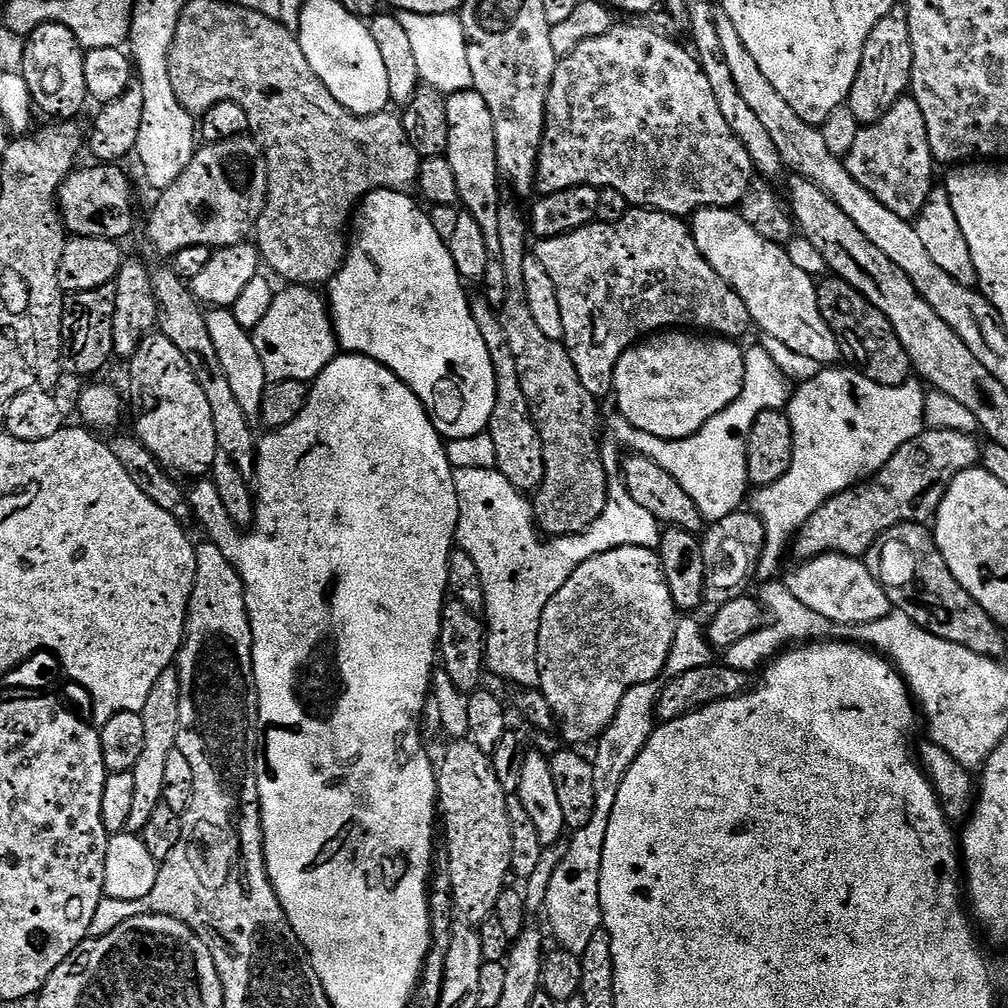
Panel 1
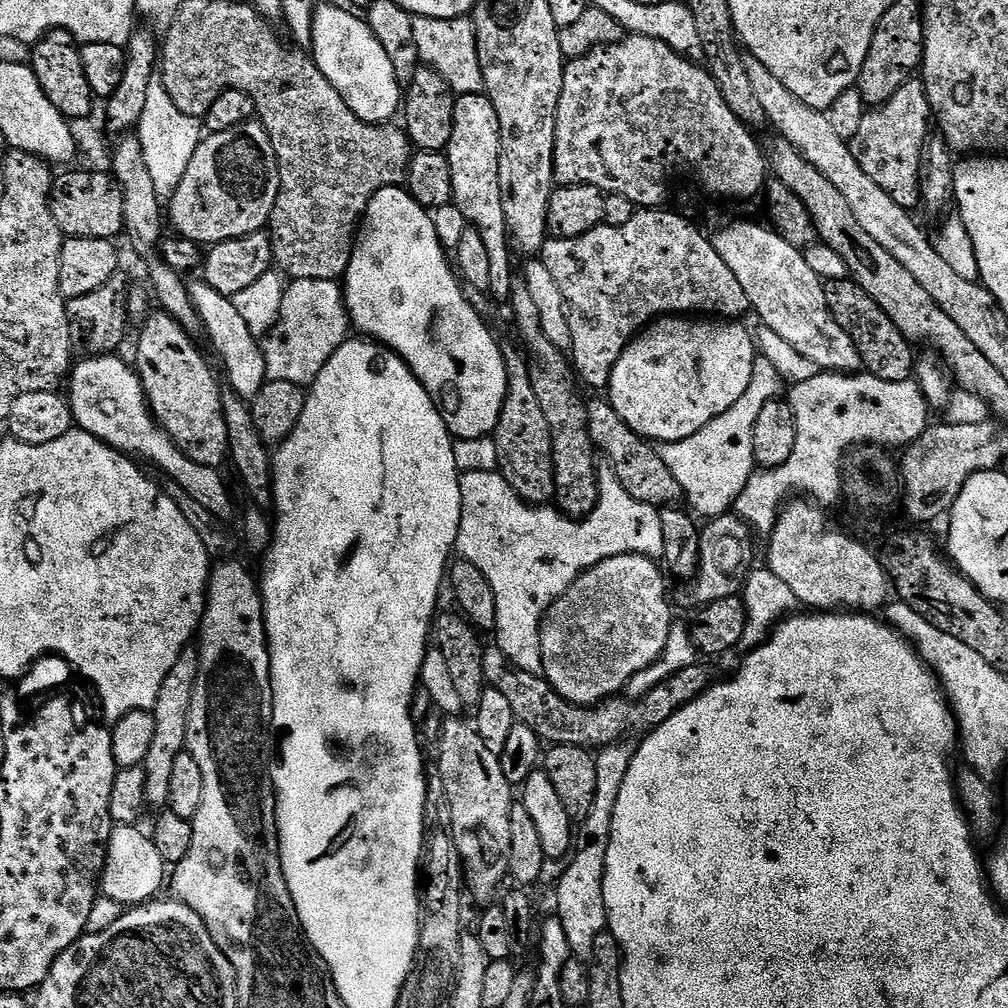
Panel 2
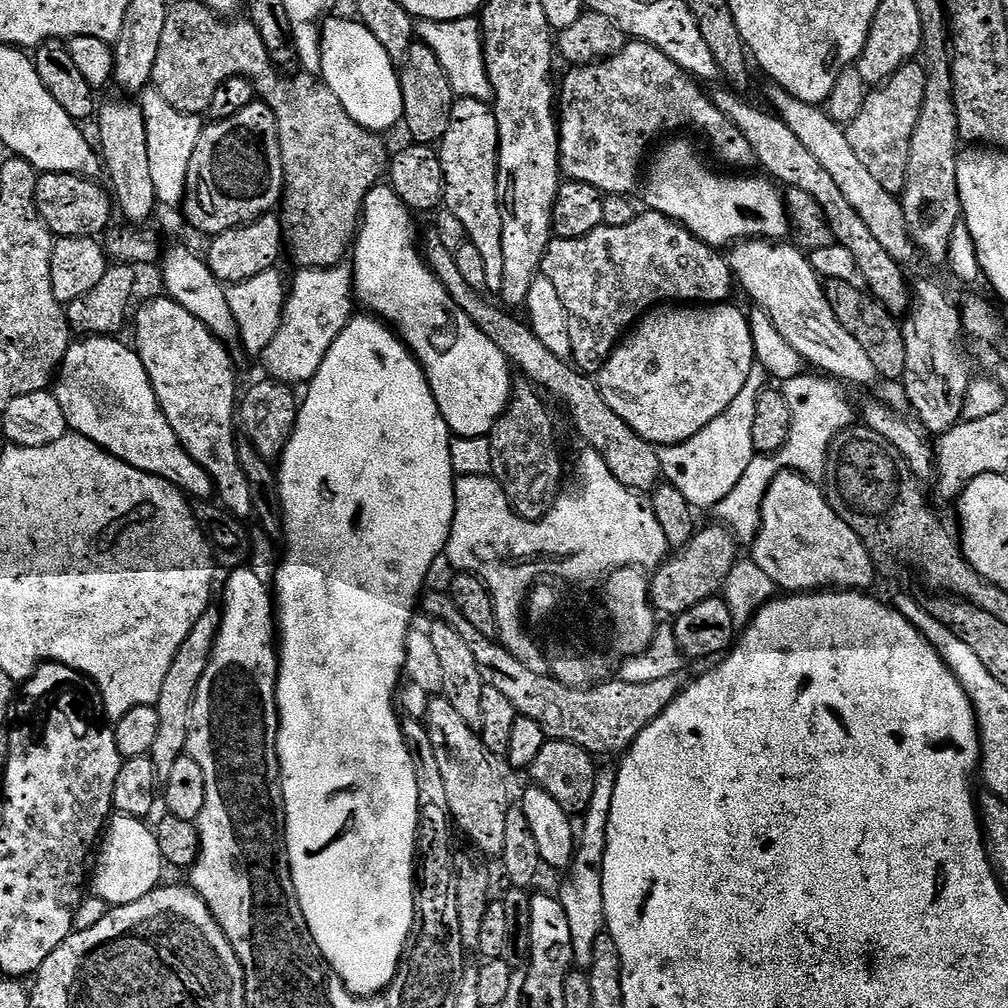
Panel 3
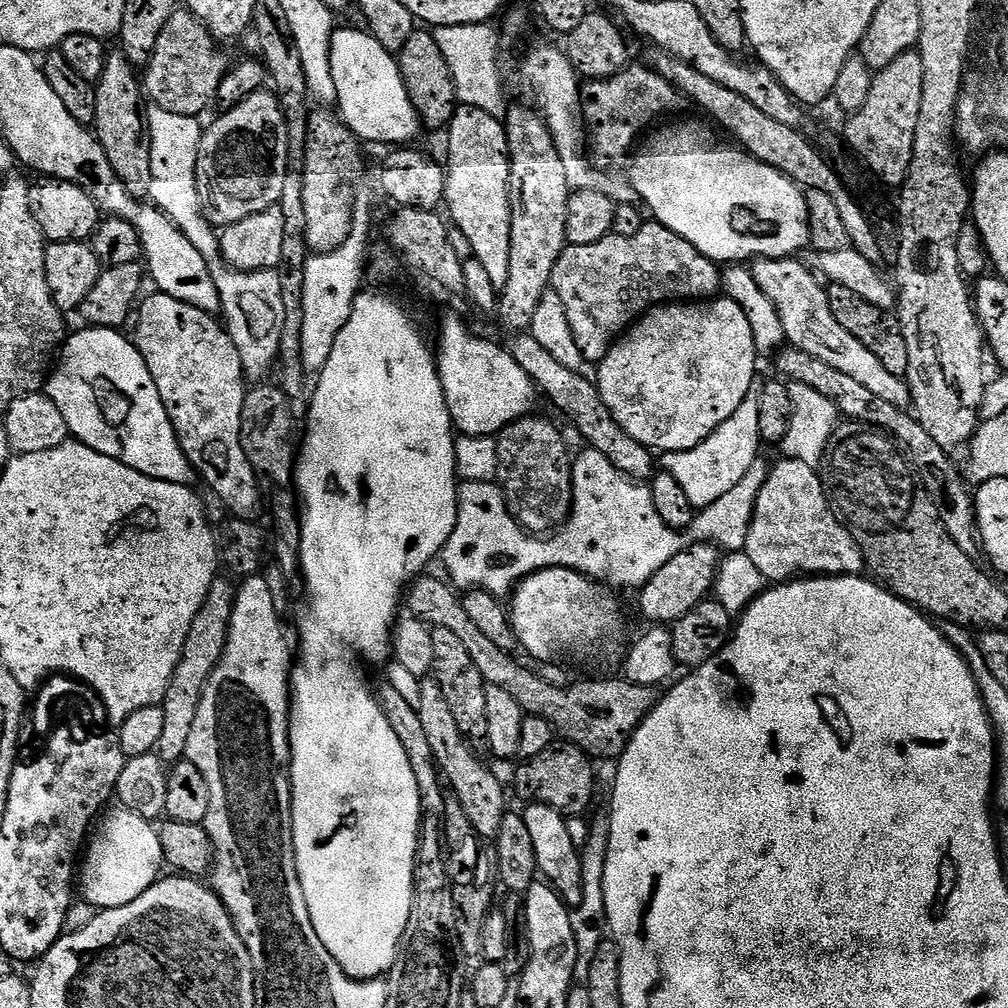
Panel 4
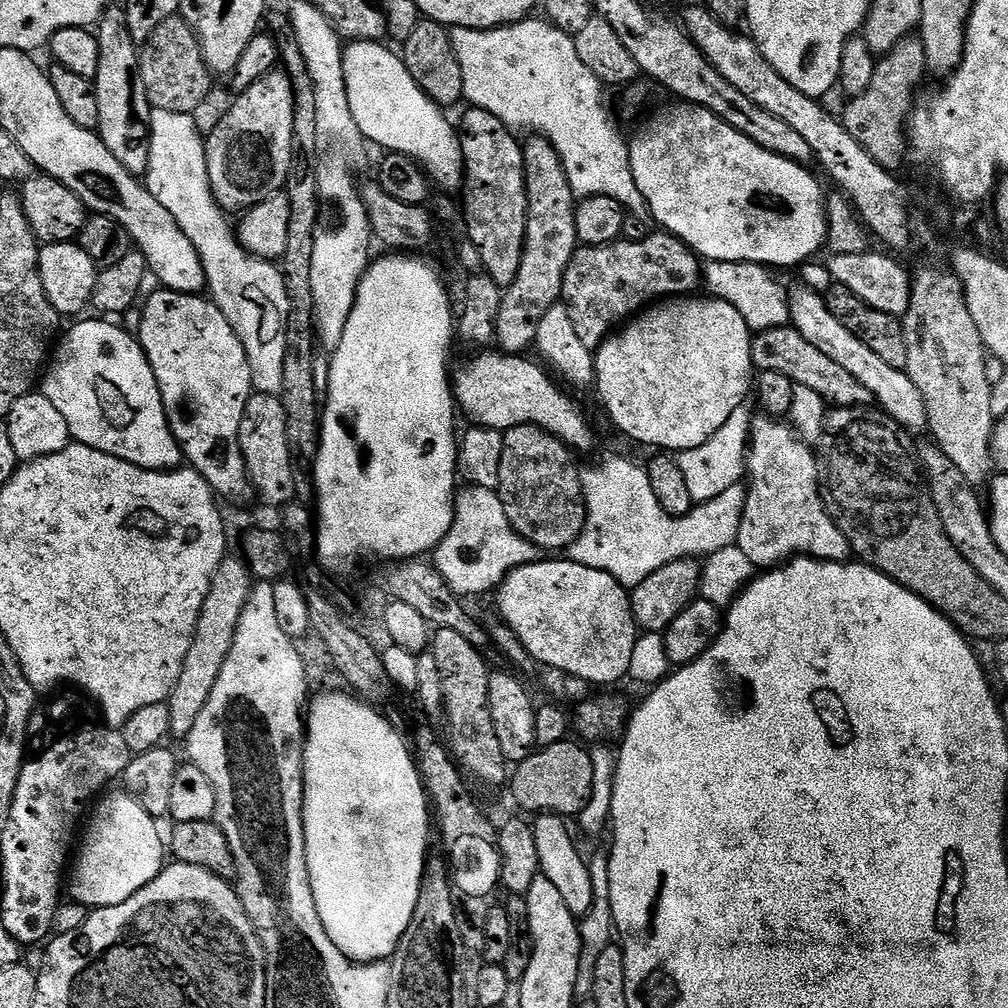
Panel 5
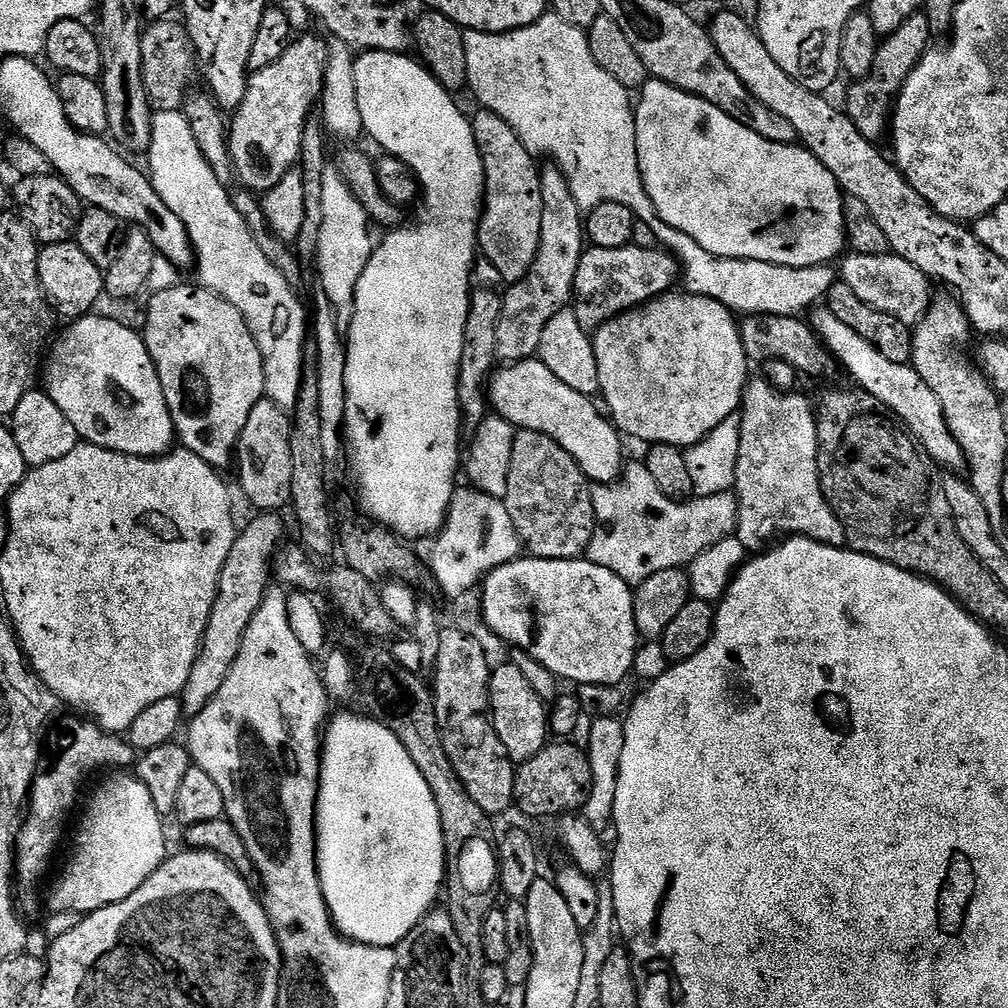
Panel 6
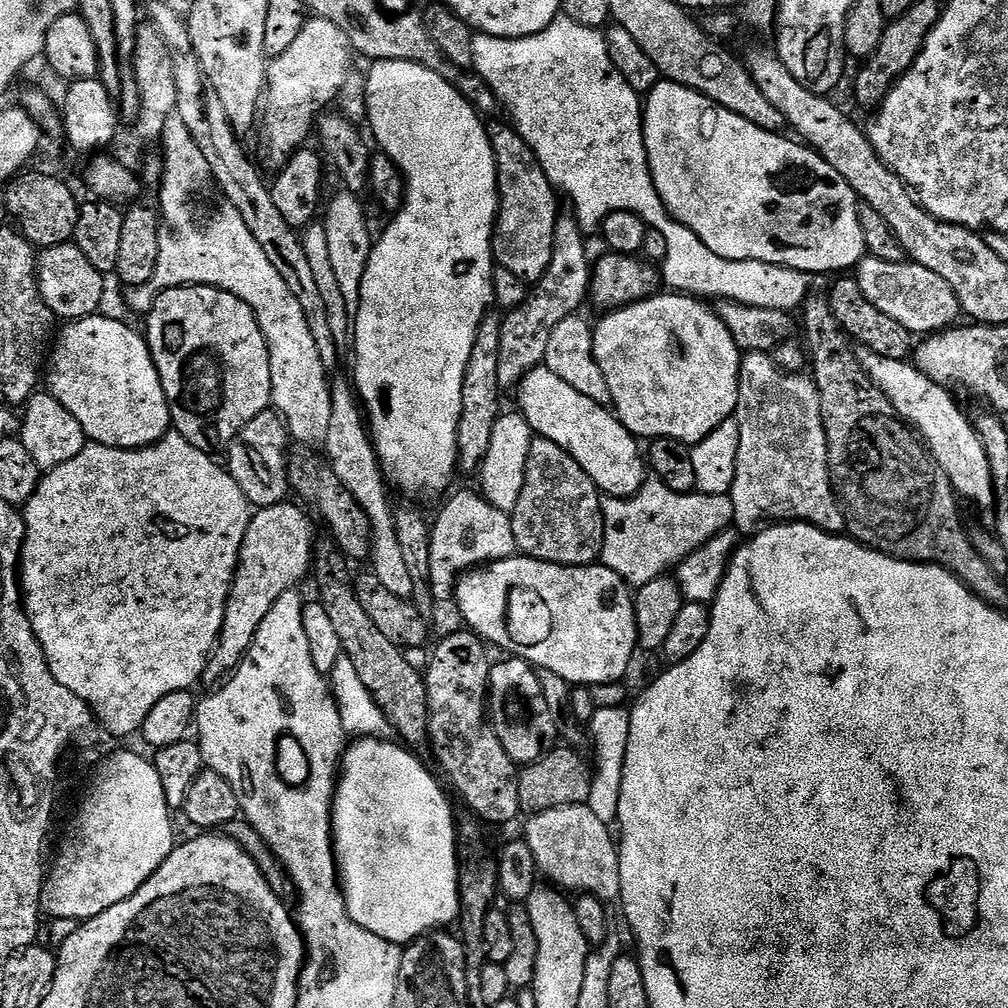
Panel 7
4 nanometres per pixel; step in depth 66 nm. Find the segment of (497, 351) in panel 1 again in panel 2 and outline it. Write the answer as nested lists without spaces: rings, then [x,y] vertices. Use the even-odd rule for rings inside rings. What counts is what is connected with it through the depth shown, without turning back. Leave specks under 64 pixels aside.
[[[508,391],[496,423],[494,439],[498,448],[498,471],[520,499],[533,506],[551,501],[554,496],[552,435],[532,391]]]

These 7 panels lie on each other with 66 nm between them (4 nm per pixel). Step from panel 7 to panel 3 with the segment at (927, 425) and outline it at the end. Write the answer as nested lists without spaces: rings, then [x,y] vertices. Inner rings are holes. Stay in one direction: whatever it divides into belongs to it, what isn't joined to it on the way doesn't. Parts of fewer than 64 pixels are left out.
[[[767,240],[737,243],[729,251],[733,252],[726,256],[735,283],[744,287],[745,294],[756,303],[755,307],[771,318],[778,334],[790,342],[790,346],[804,361],[816,367],[813,369],[840,382],[877,383],[874,362],[870,362],[866,350],[858,346],[858,338],[854,338],[844,329],[842,322],[838,322],[824,293],[821,277],[812,269],[811,259],[799,247],[789,244]]]

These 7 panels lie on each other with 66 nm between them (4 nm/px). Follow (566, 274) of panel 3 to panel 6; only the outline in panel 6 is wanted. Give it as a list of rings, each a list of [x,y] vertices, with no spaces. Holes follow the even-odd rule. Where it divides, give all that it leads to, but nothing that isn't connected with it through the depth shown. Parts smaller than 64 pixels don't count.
[[[629,246],[627,248],[589,247],[580,256],[574,293],[574,311],[585,330],[595,330],[615,316],[639,308],[649,300],[667,293],[678,280],[678,260],[657,246]]]

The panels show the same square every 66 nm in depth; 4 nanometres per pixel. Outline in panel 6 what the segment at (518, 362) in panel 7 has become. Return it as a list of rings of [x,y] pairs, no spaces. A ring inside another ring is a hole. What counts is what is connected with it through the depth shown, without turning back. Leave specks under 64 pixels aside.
[[[555,166],[545,167],[540,174],[540,186],[542,188],[542,228],[538,254],[534,258],[534,266],[518,283],[511,285],[503,293],[504,305],[499,320],[496,324],[496,356],[504,359],[504,362],[515,362],[535,357],[540,351],[540,339],[542,330],[554,314],[565,311],[573,303],[576,290],[576,275],[580,265],[580,256],[586,251],[586,228],[582,223],[582,210],[574,202],[574,198],[568,189],[568,180],[565,179],[560,169]]]

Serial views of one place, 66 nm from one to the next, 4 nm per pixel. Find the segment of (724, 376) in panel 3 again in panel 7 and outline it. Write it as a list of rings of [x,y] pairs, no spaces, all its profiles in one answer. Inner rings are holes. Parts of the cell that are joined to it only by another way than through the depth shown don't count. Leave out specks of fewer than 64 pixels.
[[[687,294],[660,295],[601,315],[604,317],[595,321],[592,329],[592,353],[602,370],[614,415],[628,432],[637,438],[645,436],[648,442],[672,439],[695,446],[736,411],[742,349],[703,299]]]

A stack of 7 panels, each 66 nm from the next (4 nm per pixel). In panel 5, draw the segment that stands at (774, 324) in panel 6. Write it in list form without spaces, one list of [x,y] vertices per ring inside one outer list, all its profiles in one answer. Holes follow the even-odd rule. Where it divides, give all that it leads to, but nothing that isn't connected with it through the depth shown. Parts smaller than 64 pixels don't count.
[[[794,327],[771,328],[765,332],[755,333],[752,337],[752,367],[764,371],[778,371],[793,381],[795,386],[806,386],[806,390],[814,390],[823,398],[825,405],[837,408],[866,408],[874,398],[850,370],[838,366],[834,358],[822,354],[818,346],[810,346],[806,338]]]

